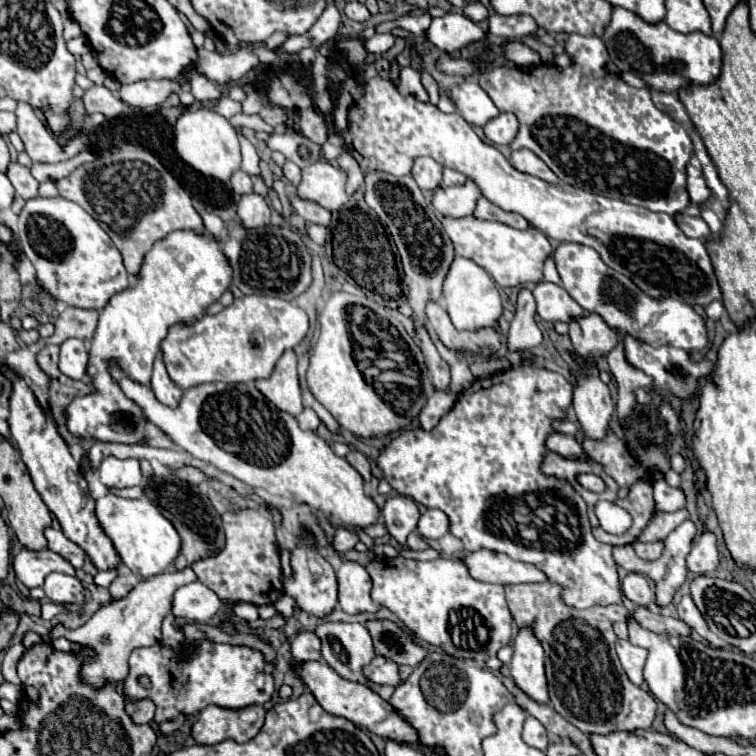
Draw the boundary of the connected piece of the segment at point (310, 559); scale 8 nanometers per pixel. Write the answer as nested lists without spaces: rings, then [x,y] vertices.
[[[303,528],[303,536],[301,536],[299,544],[291,552],[291,568],[293,568],[293,574],[283,584],[285,594],[289,594],[297,602],[297,606],[301,610],[305,610],[305,612],[309,612],[313,616],[323,618],[325,614],[329,614],[335,608],[335,604],[337,604],[337,578],[335,578],[335,570],[327,562],[327,558],[319,552],[317,538],[307,528]]]

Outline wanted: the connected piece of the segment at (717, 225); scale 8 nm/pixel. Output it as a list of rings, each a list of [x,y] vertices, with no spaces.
[[[709,208],[700,210],[700,216],[705,220],[711,230],[711,236],[718,238],[722,230],[722,222],[720,218]]]

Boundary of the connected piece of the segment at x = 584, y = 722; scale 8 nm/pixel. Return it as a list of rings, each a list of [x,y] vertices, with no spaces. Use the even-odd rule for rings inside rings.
[[[549,582],[545,584],[507,584],[505,594],[507,594],[509,610],[517,626],[531,628],[545,650],[545,674],[549,682],[549,700],[551,700],[551,706],[567,722],[571,722],[585,734],[591,734],[591,732],[609,734],[615,730],[633,732],[637,728],[651,728],[651,722],[657,710],[657,702],[647,690],[635,686],[627,678],[617,658],[617,652],[615,652],[617,636],[613,632],[613,622],[625,618],[627,614],[625,606],[593,606],[587,610],[575,610],[559,602],[559,586],[549,584]]]

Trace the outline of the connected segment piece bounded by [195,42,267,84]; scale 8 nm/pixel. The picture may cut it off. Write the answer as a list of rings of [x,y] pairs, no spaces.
[[[259,42],[251,48],[239,50],[239,54],[217,54],[207,52],[205,48],[199,48],[199,60],[195,68],[205,74],[207,78],[215,80],[217,84],[225,84],[229,80],[237,80],[245,76],[245,72],[251,72],[255,66],[259,66],[259,58],[255,54],[257,48],[267,48],[267,44]]]

